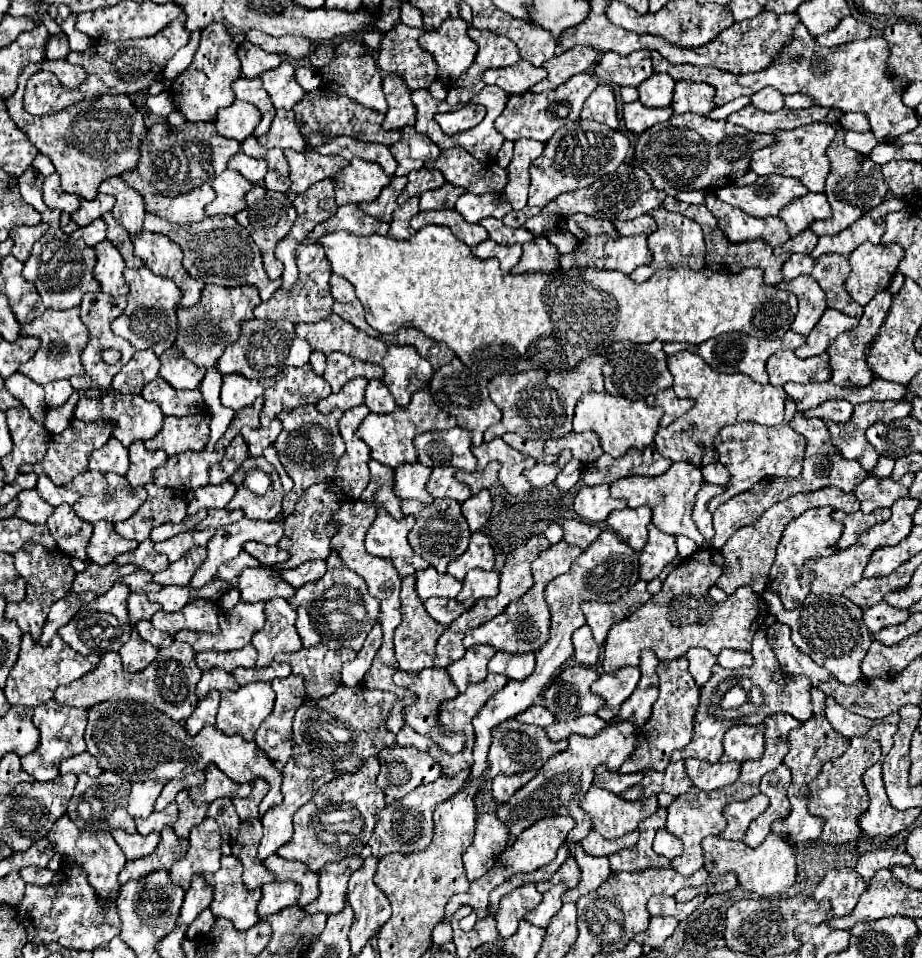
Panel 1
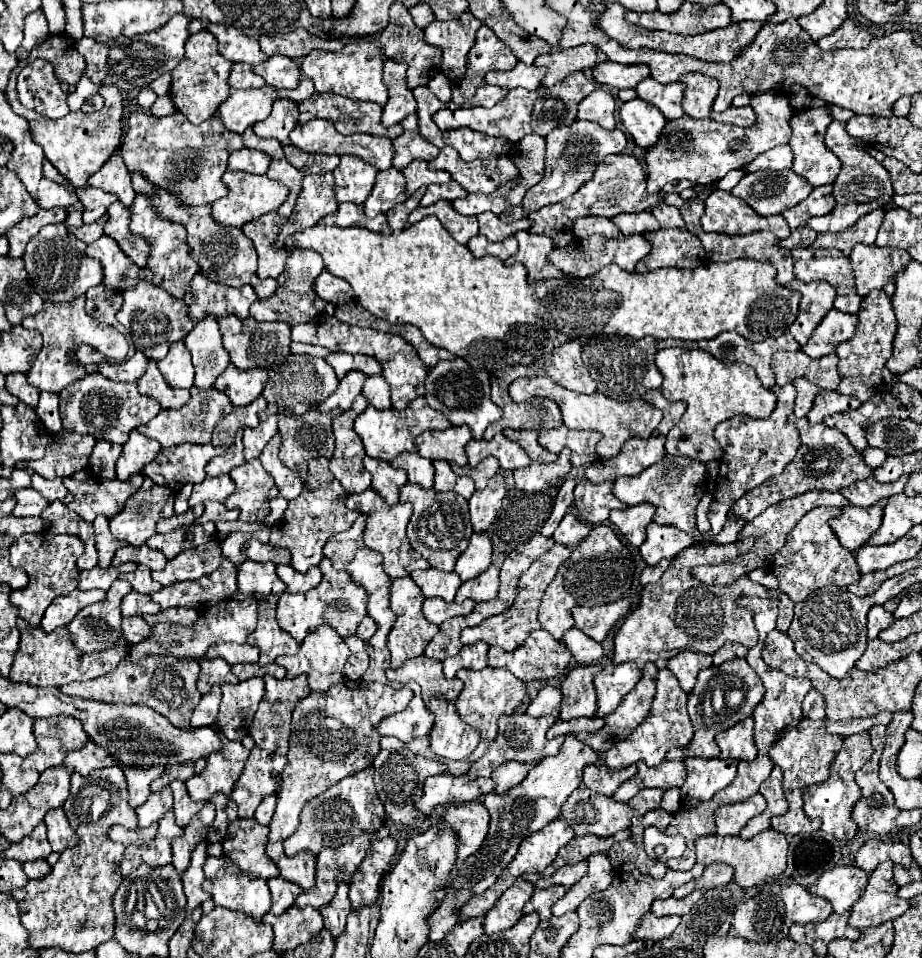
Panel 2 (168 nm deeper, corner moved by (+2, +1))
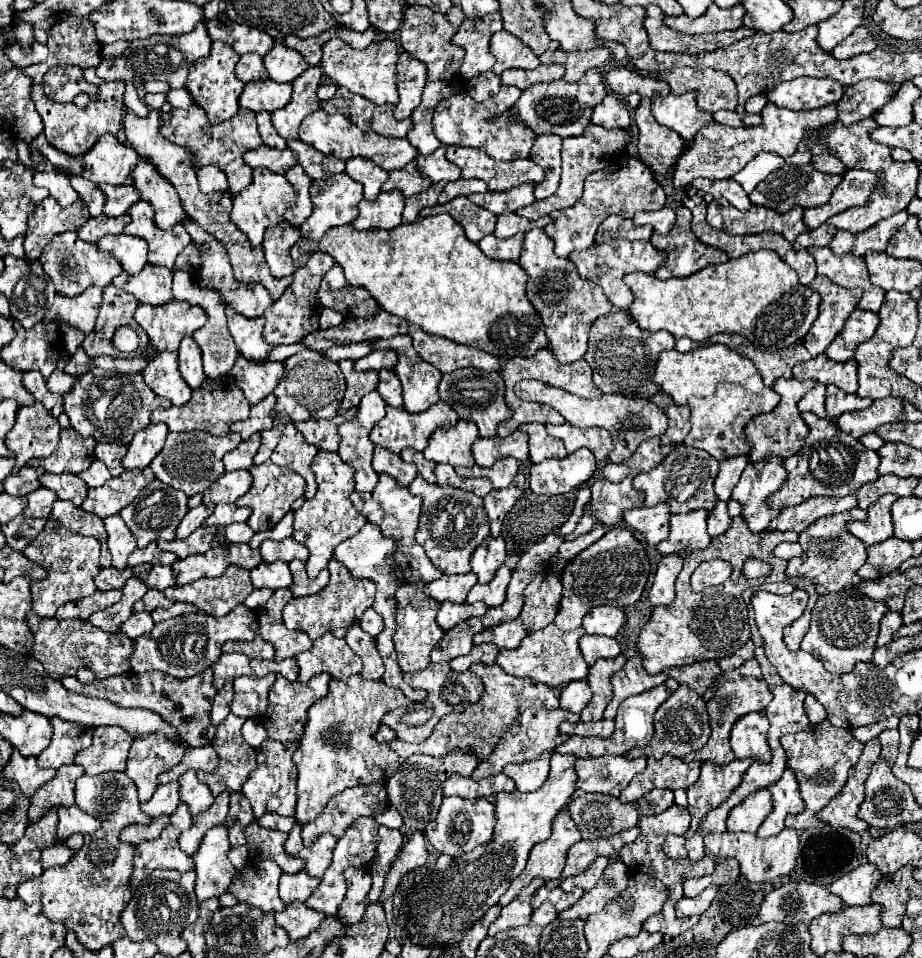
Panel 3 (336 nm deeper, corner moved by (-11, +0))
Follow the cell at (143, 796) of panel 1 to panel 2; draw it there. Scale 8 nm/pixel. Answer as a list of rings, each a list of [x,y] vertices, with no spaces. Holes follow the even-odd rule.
[[[120,766],[120,768],[124,770],[126,782],[128,782],[128,794],[130,794],[132,808],[148,800],[150,782],[156,780],[164,772],[162,766],[150,766],[150,770],[142,770],[142,766]]]

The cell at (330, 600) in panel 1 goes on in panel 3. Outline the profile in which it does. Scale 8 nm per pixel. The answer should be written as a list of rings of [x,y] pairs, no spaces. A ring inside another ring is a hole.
[[[335,557],[329,561],[331,579],[327,587],[315,595],[309,597],[297,597],[283,609],[283,621],[291,631],[305,631],[313,641],[319,639],[325,633],[331,633],[335,637],[343,637],[351,625],[355,625],[361,615],[373,605],[375,597],[375,583],[369,579],[355,579],[343,563],[339,563]]]

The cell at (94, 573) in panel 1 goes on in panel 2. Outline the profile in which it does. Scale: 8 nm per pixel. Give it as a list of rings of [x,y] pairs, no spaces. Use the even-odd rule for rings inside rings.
[[[94,566],[90,570],[82,570],[80,572],[80,582],[78,582],[78,588],[80,590],[94,590],[94,588],[100,588],[100,590],[108,590],[110,584],[118,578],[118,568],[110,566],[110,568],[100,568],[100,566]]]

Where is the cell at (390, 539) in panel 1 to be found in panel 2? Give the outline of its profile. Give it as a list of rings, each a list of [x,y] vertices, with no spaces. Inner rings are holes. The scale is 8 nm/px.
[[[368,488],[362,494],[350,494],[348,500],[346,500],[346,506],[368,516],[366,530],[364,530],[364,544],[370,550],[376,550],[376,552],[382,554],[382,558],[384,558],[384,562],[382,562],[384,572],[392,580],[410,576],[414,570],[426,570],[426,568],[430,568],[430,564],[418,552],[414,552],[410,548],[410,542],[406,538],[406,524],[408,524],[410,514],[412,514],[412,506],[408,502],[404,502],[404,504],[400,502],[400,504],[388,506],[386,500],[382,500],[380,494],[376,494],[376,490]]]

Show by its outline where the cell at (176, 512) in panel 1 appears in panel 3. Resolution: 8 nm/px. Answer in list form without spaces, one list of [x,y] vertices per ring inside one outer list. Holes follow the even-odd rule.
[[[153,481],[147,487],[143,487],[143,491],[139,491],[139,495],[133,499],[131,505],[127,505],[119,515],[125,521],[125,525],[131,529],[131,533],[137,537],[137,545],[143,549],[147,547],[151,541],[171,541],[175,539],[175,529],[181,523],[181,519],[187,513],[187,495],[179,489],[167,487],[161,481]]]

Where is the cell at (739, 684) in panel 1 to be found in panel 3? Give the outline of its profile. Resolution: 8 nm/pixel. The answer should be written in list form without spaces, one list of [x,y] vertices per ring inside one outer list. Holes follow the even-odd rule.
[[[749,659],[747,663],[743,663],[741,667],[737,667],[735,671],[729,673],[719,673],[715,677],[715,695],[707,701],[707,713],[709,713],[709,725],[711,725],[711,737],[707,741],[707,745],[703,749],[699,749],[697,753],[689,753],[683,757],[683,761],[711,761],[715,765],[725,765],[731,763],[735,759],[731,745],[729,745],[729,731],[733,729],[733,725],[739,721],[739,717],[751,713],[751,711],[765,711],[767,703],[773,699],[757,659]]]

